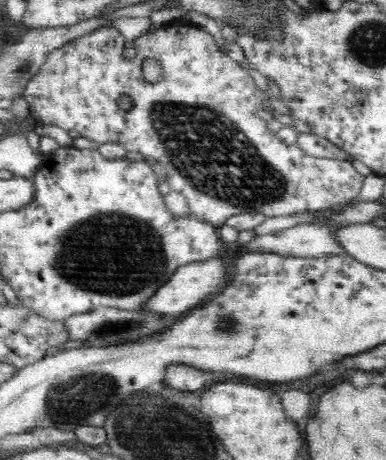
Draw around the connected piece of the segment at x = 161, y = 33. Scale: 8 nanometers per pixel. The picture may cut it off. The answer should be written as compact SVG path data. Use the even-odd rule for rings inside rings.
M168 25L159 30L152 28L142 36L139 36L139 38L133 40L133 50L135 50L133 56L125 54L127 52L127 40L113 26L103 26L95 30L95 32L75 38L72 42L62 46L61 49L53 50L48 55L46 62L43 63L42 70L33 75L33 78L27 80L26 90L23 91L22 97L31 104L32 116L37 116L43 125L56 125L67 131L77 130L80 136L95 140L99 144L115 142L121 144L126 151L143 154L143 157L149 161L160 161L164 164L165 169L167 169L167 174L163 177L163 180L169 182L170 190L177 191L185 197L190 212L193 213L195 218L203 219L218 228L225 225L225 220L235 215L259 213L267 217L272 217L297 214L297 212L320 211L332 208L337 204L349 203L359 194L365 176L359 174L351 163L343 162L343 160L330 160L309 156L297 143L286 144L277 137L275 131L271 131L267 127L268 119L265 116L266 113L264 113L263 108L270 105L269 96L263 90L257 88L253 78L237 62L234 62L230 57L223 55L219 51L215 38L205 32L205 30L190 25L182 27ZM149 58L159 61L164 70L162 81L155 84L146 81L142 73L143 62Z

